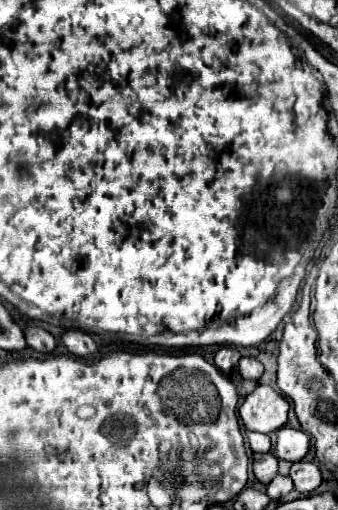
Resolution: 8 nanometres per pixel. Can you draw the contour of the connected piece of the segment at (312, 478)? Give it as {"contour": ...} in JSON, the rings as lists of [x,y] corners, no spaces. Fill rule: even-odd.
{"contour":[[[300,460],[300,462],[292,464],[290,478],[294,482],[294,488],[300,494],[310,494],[312,490],[316,490],[322,484],[320,468],[314,462],[306,462],[306,460]]]}

